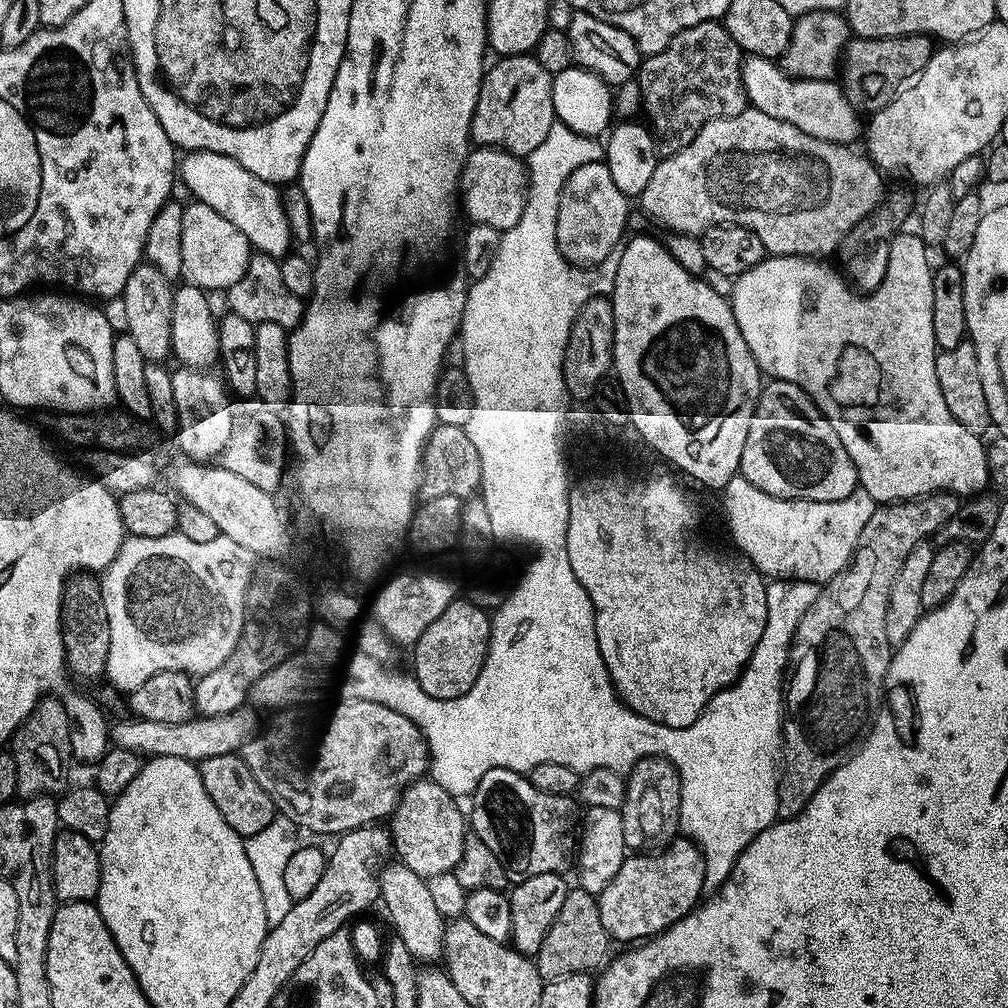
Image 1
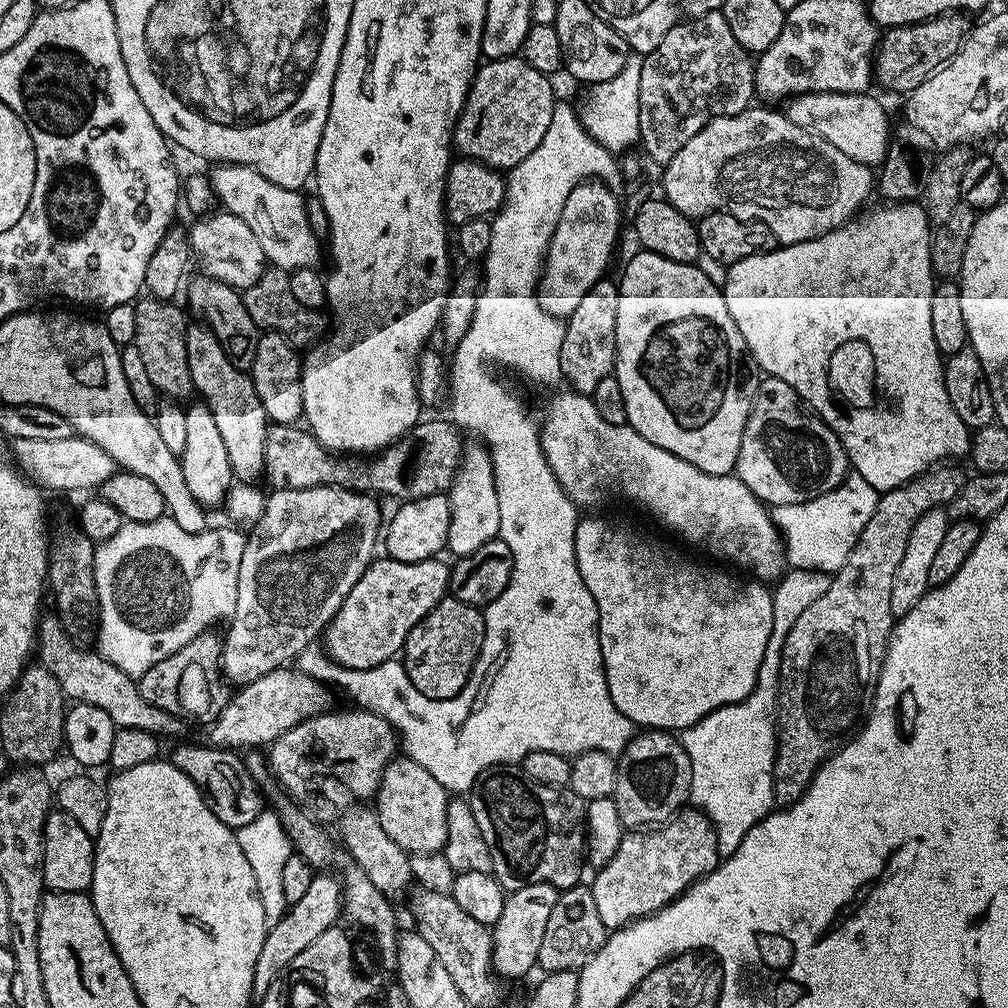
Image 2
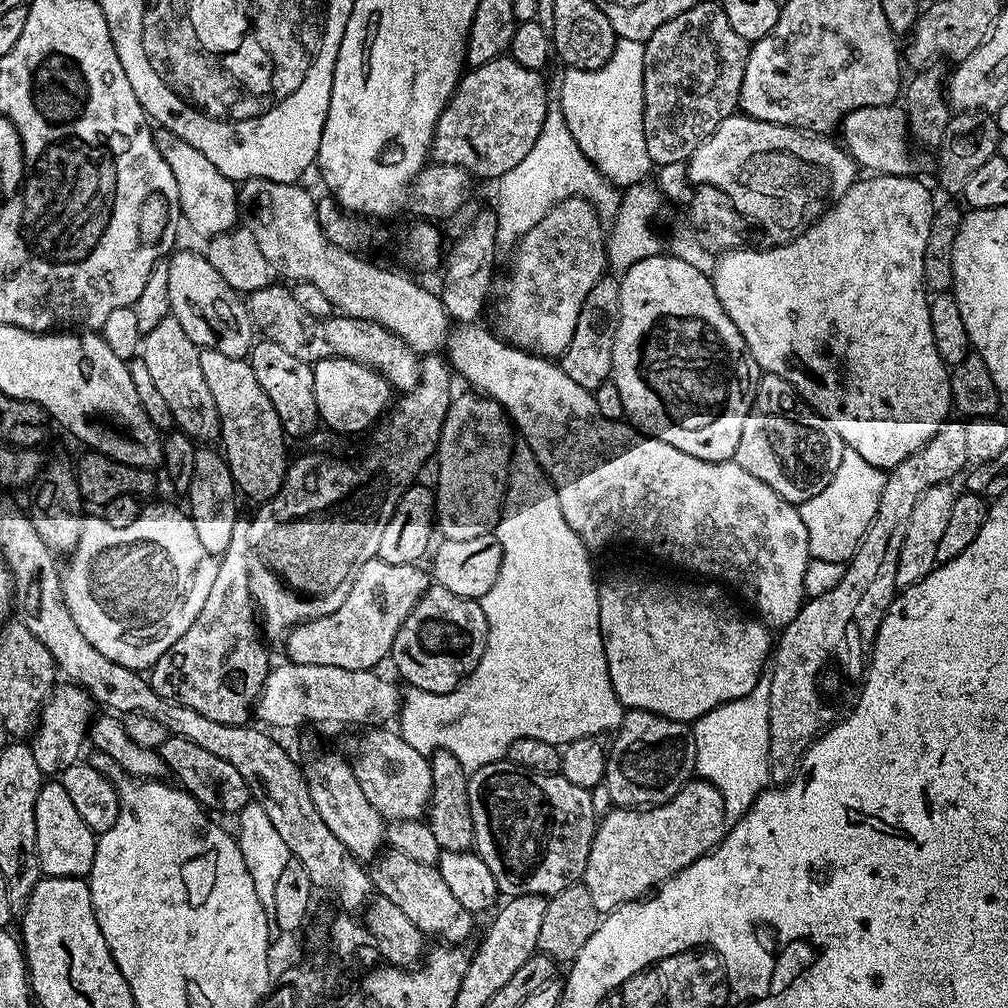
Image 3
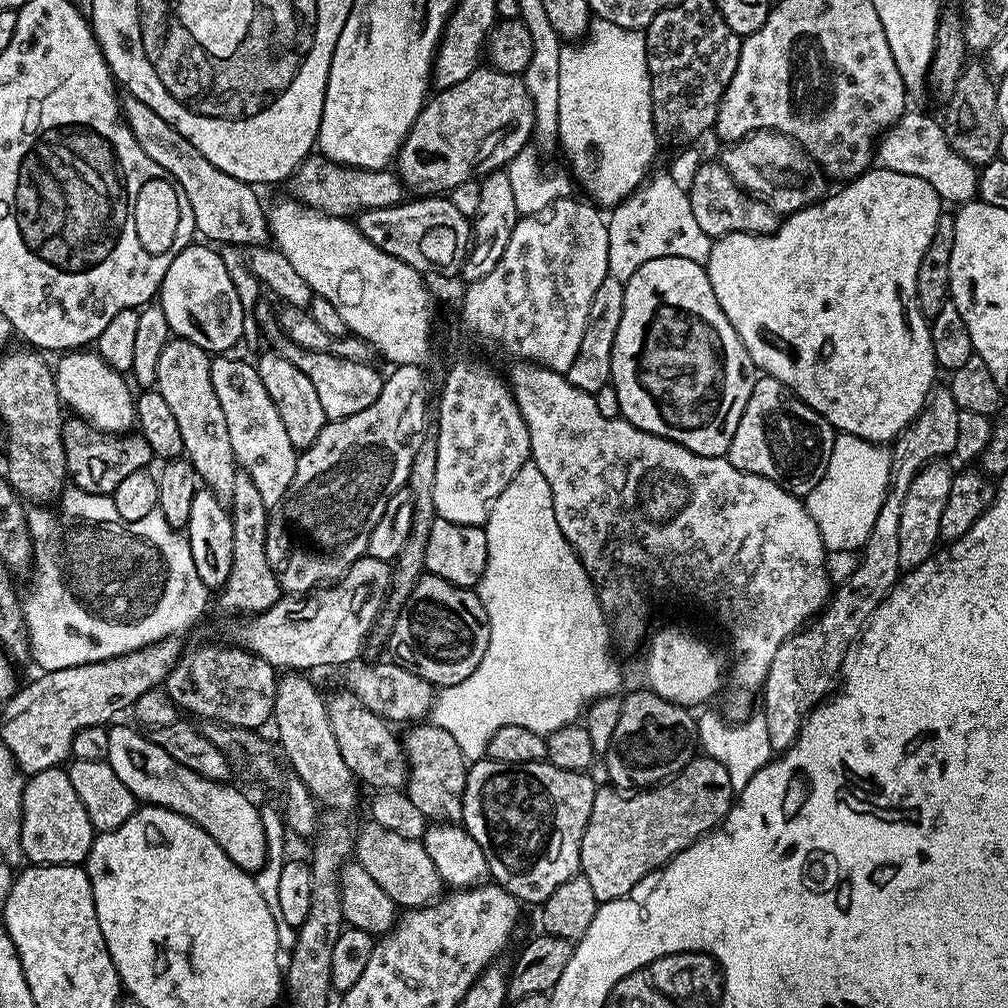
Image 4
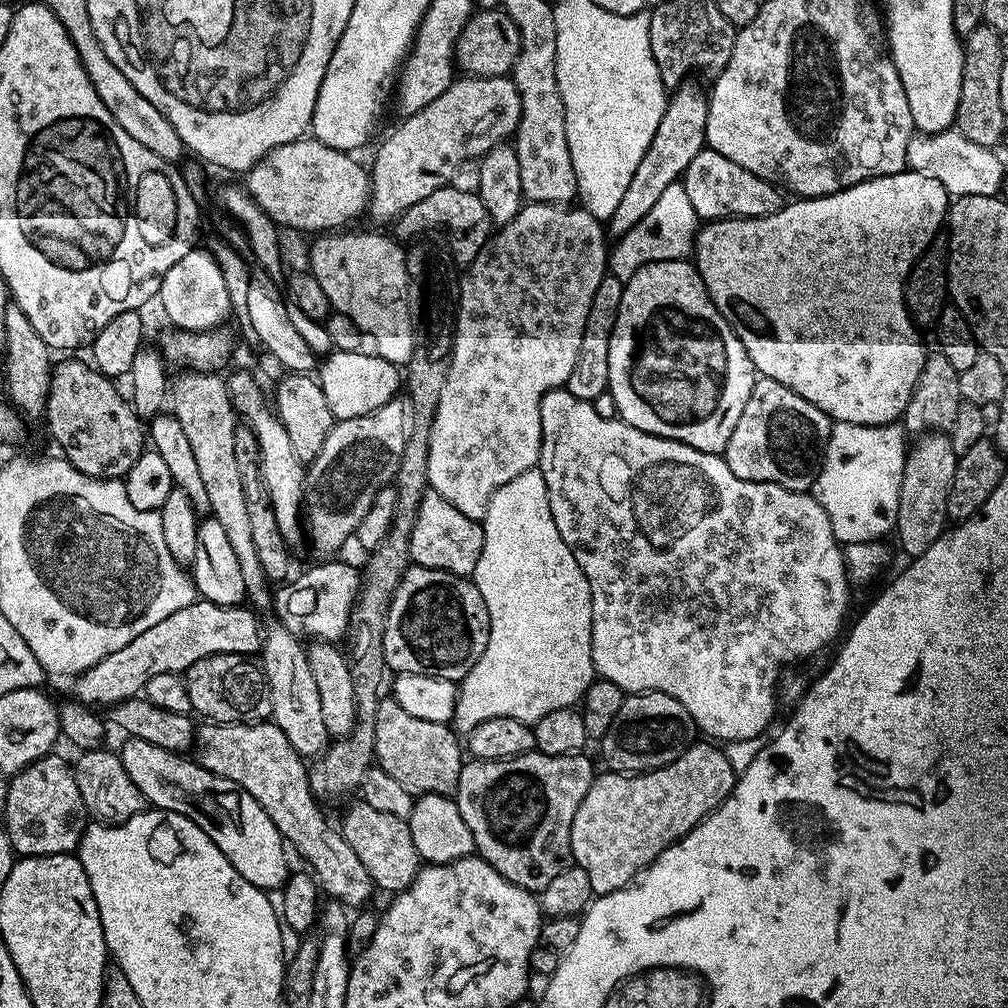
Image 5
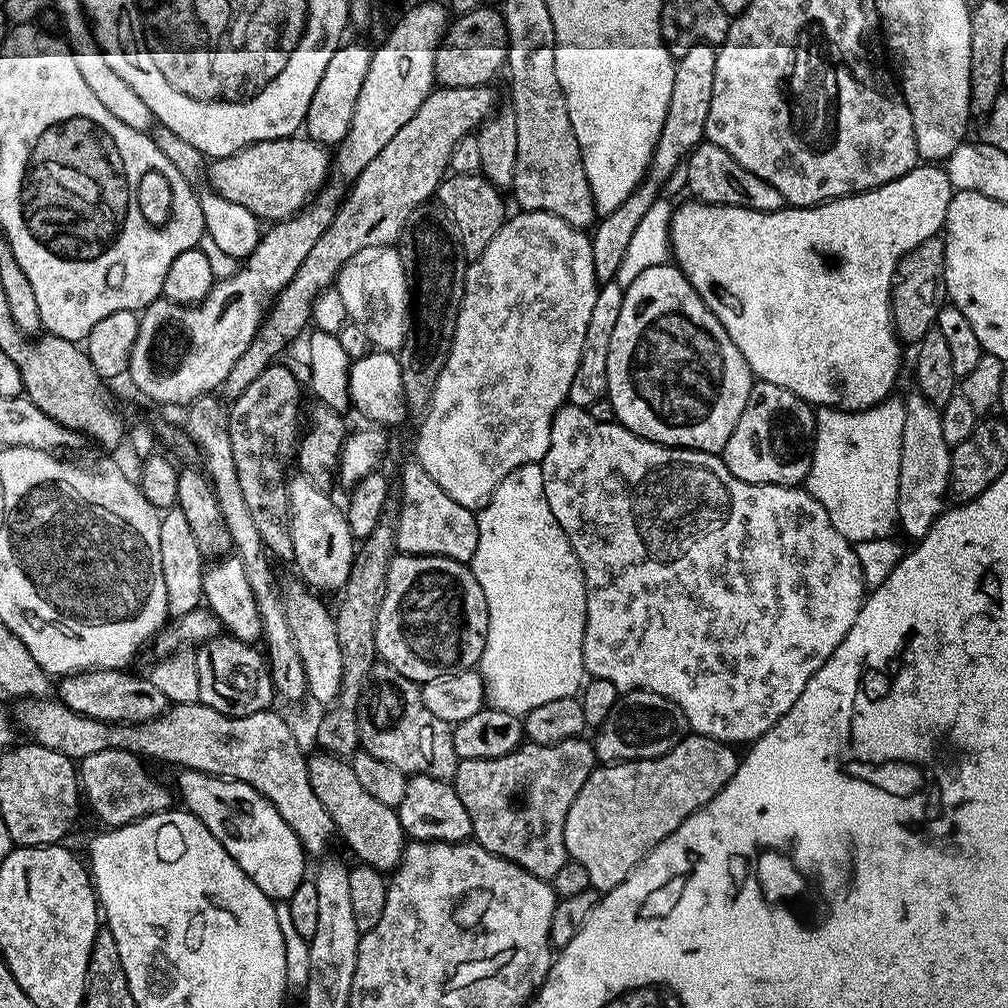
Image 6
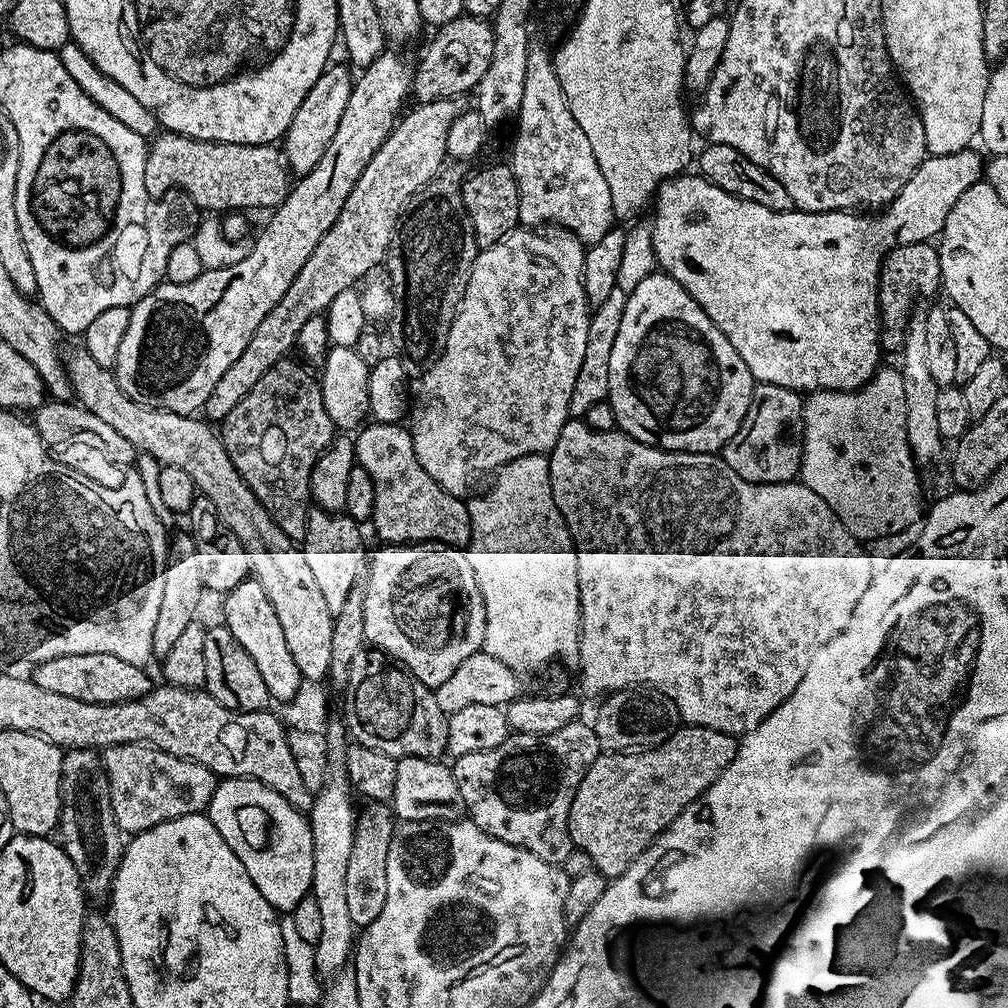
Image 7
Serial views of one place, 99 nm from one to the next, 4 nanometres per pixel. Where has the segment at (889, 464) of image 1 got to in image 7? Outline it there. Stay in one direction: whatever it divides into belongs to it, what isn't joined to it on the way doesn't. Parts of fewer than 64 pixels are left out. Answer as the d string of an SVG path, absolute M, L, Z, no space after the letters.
M965 150L945 156L928 156L918 166L918 170L912 175L910 182L906 182L906 186L902 186L900 193L879 214L861 214L856 210L850 212L801 212L799 210L775 212L753 200L738 198L734 194L714 186L699 174L693 174L693 176L679 174L665 180L657 188L654 197L656 213L653 214L650 224L655 263L667 276L679 282L696 299L698 306L702 306L702 310L714 322L714 326L718 326L718 330L722 330L722 334L726 334L730 346L734 346L734 350L738 350L742 362L746 362L753 381L793 388L794 391L801 394L811 394L817 390L852 392L855 388L862 387L882 364L880 361L880 356L882 357L880 329L878 327L880 307L876 302L876 286L880 277L880 263L884 260L884 256L890 249L897 248L900 244L923 244L939 237L954 202L958 202L960 195L970 186L981 183L985 172L985 161L983 159L980 161L976 150Z

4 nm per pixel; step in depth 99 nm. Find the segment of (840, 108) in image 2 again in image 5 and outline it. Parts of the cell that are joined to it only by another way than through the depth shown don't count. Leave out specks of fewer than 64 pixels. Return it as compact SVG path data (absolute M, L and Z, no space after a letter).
M955 130L914 134L910 138L910 144L906 146L908 168L918 174L926 174L926 178L942 182L952 198L997 195L1006 183L1006 176L1004 164L996 154L993 149L978 146L978 142L970 142L970 138L962 138L962 134Z

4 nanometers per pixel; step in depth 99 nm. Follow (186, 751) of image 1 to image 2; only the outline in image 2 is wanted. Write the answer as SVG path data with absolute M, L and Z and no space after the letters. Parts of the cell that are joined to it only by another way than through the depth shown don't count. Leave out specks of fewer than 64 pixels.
M285 666L243 685L240 692L227 701L225 708L207 725L207 743L214 748L229 750L256 750L271 745L286 730L298 726L306 718L329 711L332 700L329 685L309 676L303 670Z

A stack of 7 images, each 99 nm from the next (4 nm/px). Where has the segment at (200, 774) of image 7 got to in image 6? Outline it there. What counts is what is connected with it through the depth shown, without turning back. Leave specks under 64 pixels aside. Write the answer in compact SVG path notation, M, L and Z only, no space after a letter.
M127 748L98 750L98 754L90 754L85 760L79 761L78 779L82 789L83 799L86 801L87 807L88 804L92 807L93 814L104 823L101 825L108 828L120 828L124 824L132 824L134 821L141 820L147 816L169 811L173 807L173 789L171 792L147 766L149 767L141 757L135 756Z

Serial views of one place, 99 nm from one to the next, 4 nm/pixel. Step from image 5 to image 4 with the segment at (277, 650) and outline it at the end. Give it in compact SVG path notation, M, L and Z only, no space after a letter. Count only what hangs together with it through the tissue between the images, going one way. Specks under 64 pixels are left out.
M288 670L276 682L271 719L276 722L276 732L284 747L283 759L294 773L295 779L302 781L313 800L325 809L352 810L356 804L358 781L346 762L342 762L342 750L338 750L338 742L334 742L334 730L330 730L325 697L320 697L315 686L304 676L307 675Z

